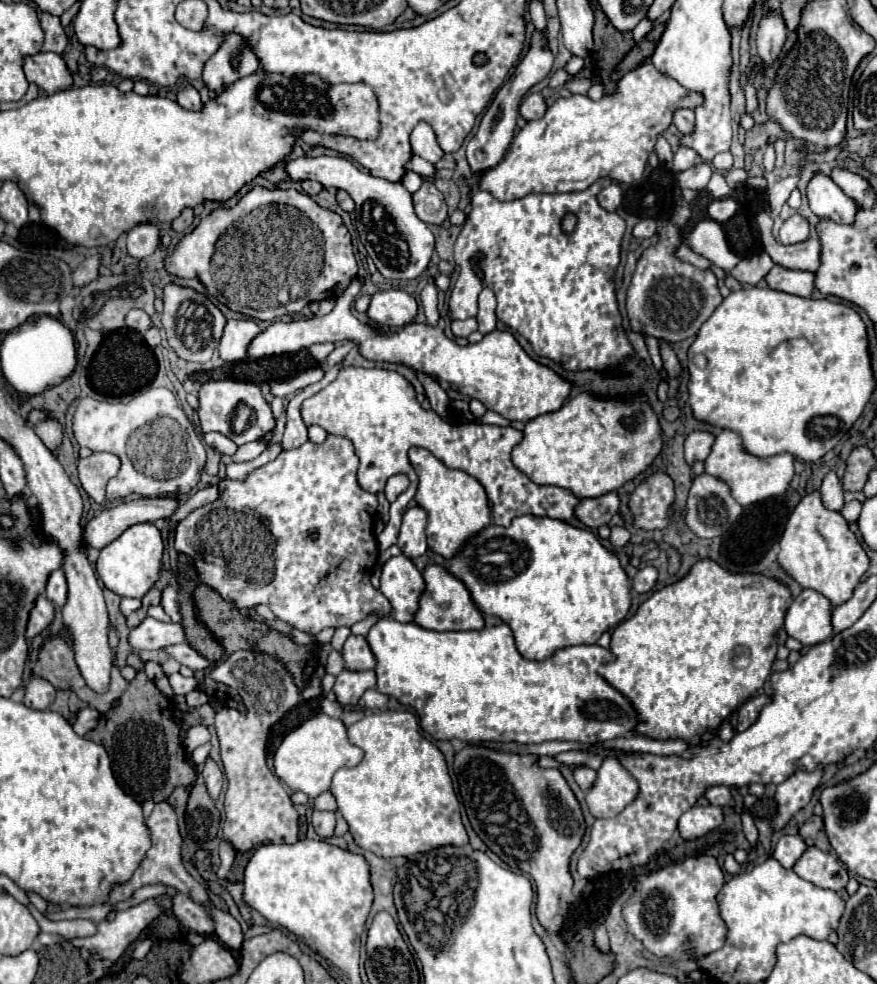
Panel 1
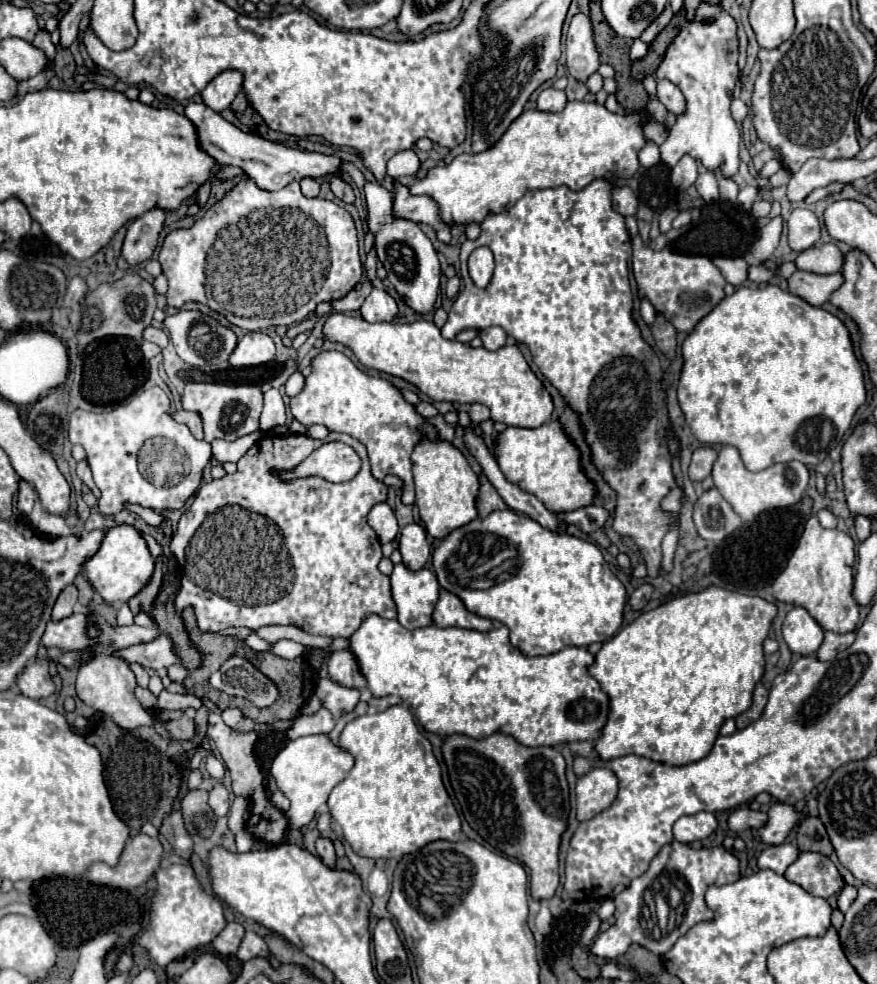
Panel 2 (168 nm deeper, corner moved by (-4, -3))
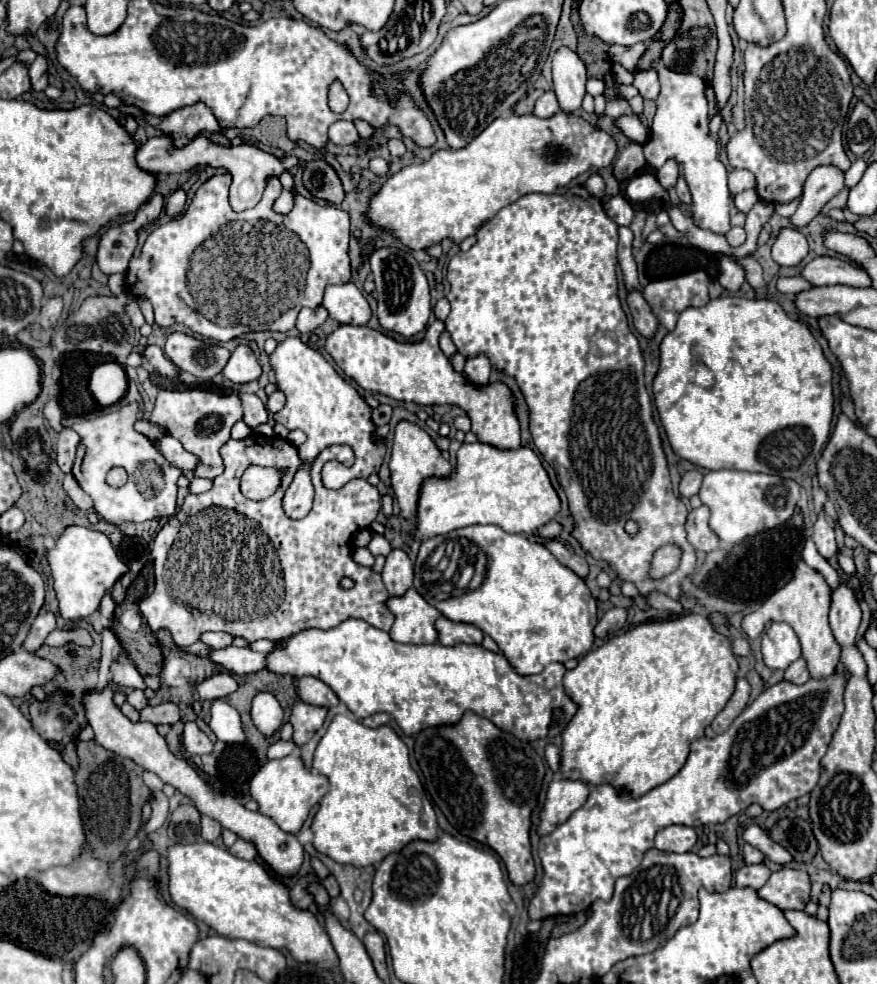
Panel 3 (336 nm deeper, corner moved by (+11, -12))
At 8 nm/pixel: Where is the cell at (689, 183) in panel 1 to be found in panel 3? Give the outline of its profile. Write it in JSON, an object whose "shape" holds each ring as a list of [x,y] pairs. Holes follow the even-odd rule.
{"shape":[[[680,175],[680,179],[678,179],[678,183],[676,183],[676,193],[678,193],[678,199],[680,199],[682,203],[692,205],[692,195],[690,195],[690,189],[688,189],[688,185],[686,185],[686,181],[684,181],[682,175]]]}

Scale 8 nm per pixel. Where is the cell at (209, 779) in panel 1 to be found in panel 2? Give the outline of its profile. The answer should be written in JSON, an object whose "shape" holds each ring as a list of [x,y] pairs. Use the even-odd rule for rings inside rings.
{"shape":[[[217,784],[209,794],[209,806],[217,818],[229,814],[229,792],[225,790],[223,784]]]}

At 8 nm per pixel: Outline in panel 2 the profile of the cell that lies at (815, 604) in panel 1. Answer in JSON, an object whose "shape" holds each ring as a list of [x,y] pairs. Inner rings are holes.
{"shape":[[[793,608],[783,622],[783,640],[791,652],[809,656],[821,646],[823,628],[807,614],[805,608]]]}

